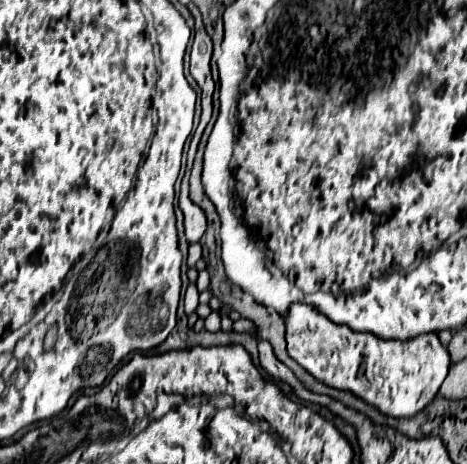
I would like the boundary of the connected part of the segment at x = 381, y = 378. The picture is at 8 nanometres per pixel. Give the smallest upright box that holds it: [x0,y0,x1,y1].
[286,306,450,416]

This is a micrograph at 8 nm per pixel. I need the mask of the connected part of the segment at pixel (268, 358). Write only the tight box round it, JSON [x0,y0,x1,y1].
[258,340,284,378]

